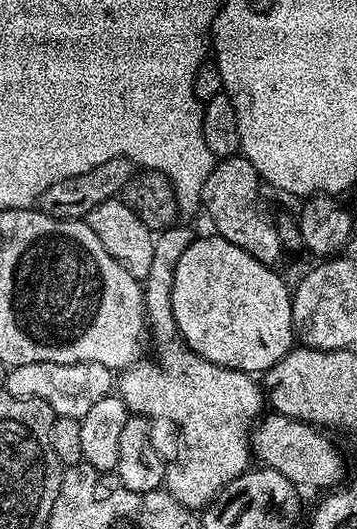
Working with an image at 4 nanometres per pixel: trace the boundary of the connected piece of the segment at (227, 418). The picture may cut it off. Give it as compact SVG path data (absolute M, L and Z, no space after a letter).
M172 225L155 237L152 265L142 288L148 319L148 334L151 339L154 337L154 350L158 353L158 363L149 366L145 360L139 360L133 366L127 366L117 375L116 393L124 400L127 411L131 415L141 416L150 423L152 448L156 448L156 452L166 463L162 477L166 493L185 506L204 508L229 482L236 480L236 476L251 469L252 423L263 413L264 391L261 385L243 370L217 366L214 362L201 358L187 347L178 333L178 325L172 312L174 272L180 256L198 237L198 232L192 227L182 225Z

